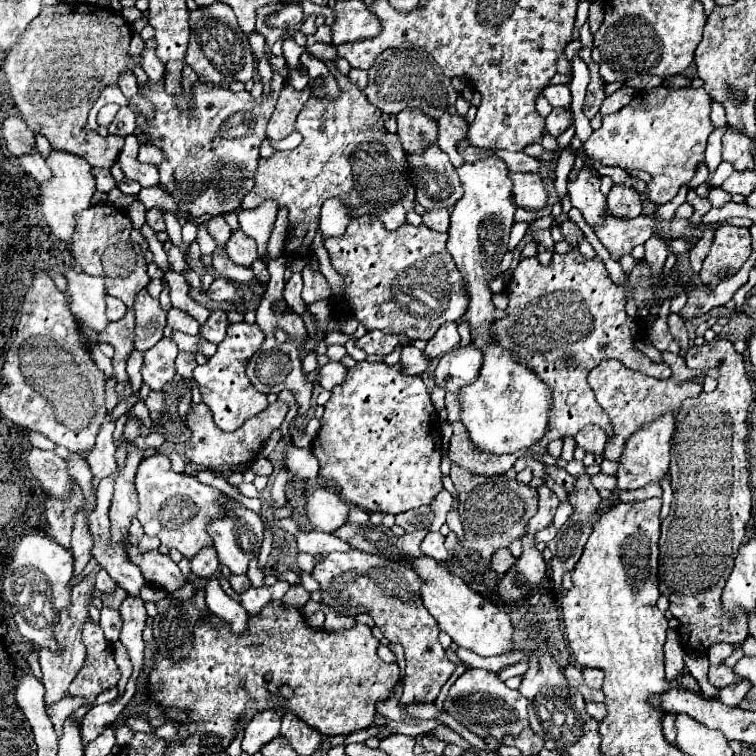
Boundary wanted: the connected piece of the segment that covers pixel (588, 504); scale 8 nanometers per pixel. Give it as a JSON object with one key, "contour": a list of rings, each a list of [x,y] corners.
{"contour":[[[587,474],[577,476],[577,490],[569,494],[569,504],[573,506],[571,518],[563,524],[563,528],[559,528],[557,536],[547,542],[547,548],[549,548],[551,554],[553,554],[553,558],[551,558],[549,564],[551,564],[551,578],[553,578],[553,582],[555,582],[557,594],[563,594],[563,592],[565,592],[563,586],[561,586],[561,578],[563,578],[565,572],[571,572],[571,570],[575,568],[575,564],[579,562],[579,558],[581,558],[581,554],[583,554],[583,548],[585,548],[585,542],[587,542],[587,538],[589,538],[589,534],[591,534],[593,522],[599,520],[599,516],[603,514],[603,510],[599,508],[601,496],[599,496],[599,492],[591,486]]]}

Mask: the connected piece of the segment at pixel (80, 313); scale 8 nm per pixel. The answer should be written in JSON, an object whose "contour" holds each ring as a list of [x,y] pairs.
{"contour":[[[67,270],[67,290],[73,298],[71,312],[79,324],[89,326],[97,332],[107,328],[109,320],[105,314],[105,290],[103,280],[95,276],[87,276],[85,272]]]}

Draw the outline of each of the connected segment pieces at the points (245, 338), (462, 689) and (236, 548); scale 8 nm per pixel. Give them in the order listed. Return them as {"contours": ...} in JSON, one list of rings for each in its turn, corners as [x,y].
{"contours":[[[[247,322],[231,324],[227,328],[227,338],[217,346],[217,352],[211,358],[207,358],[205,364],[197,366],[193,372],[193,378],[199,384],[203,402],[211,408],[215,424],[225,432],[237,430],[247,418],[267,408],[267,394],[255,390],[249,378],[245,376],[247,360],[261,348],[263,340],[265,336],[257,324],[247,324]]],[[[489,670],[463,672],[449,688],[445,708],[465,728],[469,728],[481,738],[493,738],[499,746],[503,746],[503,736],[517,736],[529,726],[527,698],[523,698],[517,690],[507,688],[505,682],[495,672]]],[[[229,508],[227,518],[213,520],[207,532],[213,538],[219,562],[227,566],[231,574],[247,574],[263,542],[261,516],[247,508]]]]}

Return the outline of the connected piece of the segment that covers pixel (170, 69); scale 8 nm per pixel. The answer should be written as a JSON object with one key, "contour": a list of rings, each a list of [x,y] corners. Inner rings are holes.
{"contour":[[[175,60],[166,64],[165,90],[173,96],[179,96],[182,92],[181,78],[184,65],[184,60]]]}

